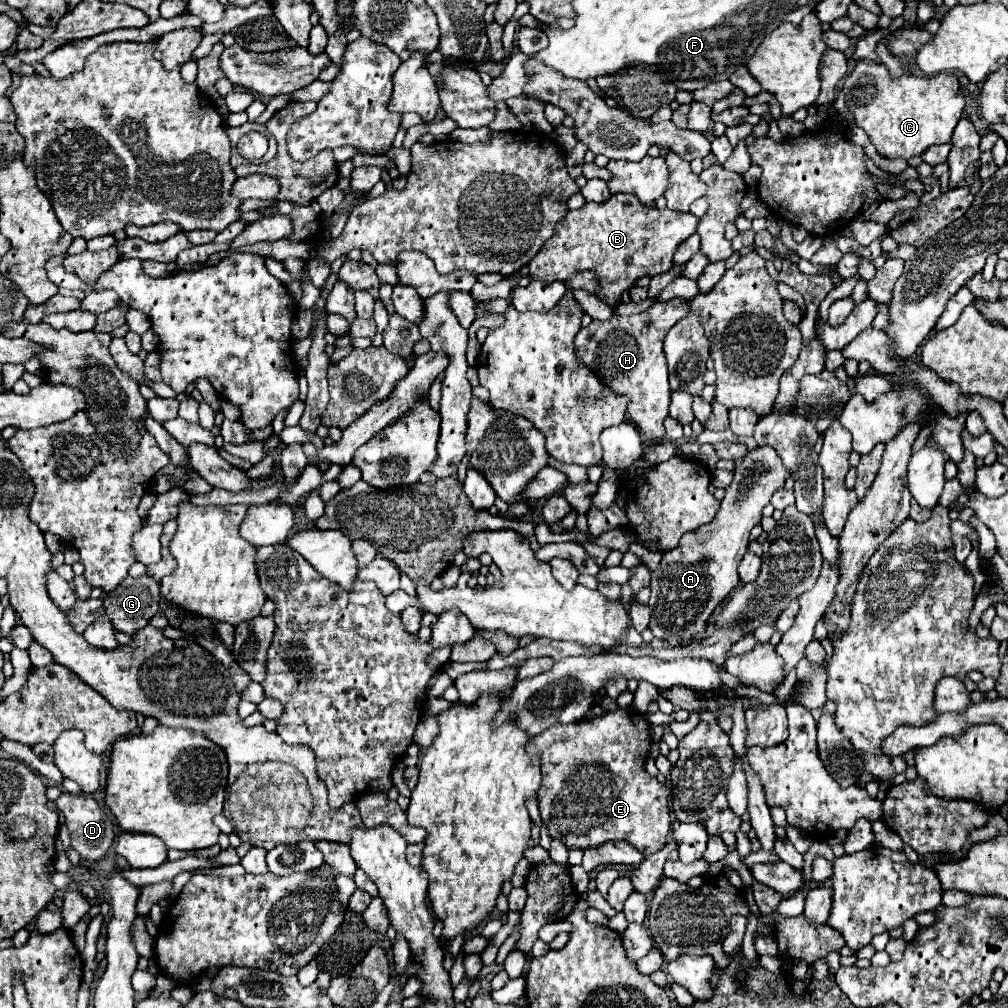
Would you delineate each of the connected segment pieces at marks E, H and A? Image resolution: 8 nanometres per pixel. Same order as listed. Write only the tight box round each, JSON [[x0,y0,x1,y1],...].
[[528,709,672,855],[574,297,690,443],[648,445,788,645]]

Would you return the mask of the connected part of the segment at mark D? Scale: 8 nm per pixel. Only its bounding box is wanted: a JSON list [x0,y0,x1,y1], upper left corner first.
[56,793,114,863]

